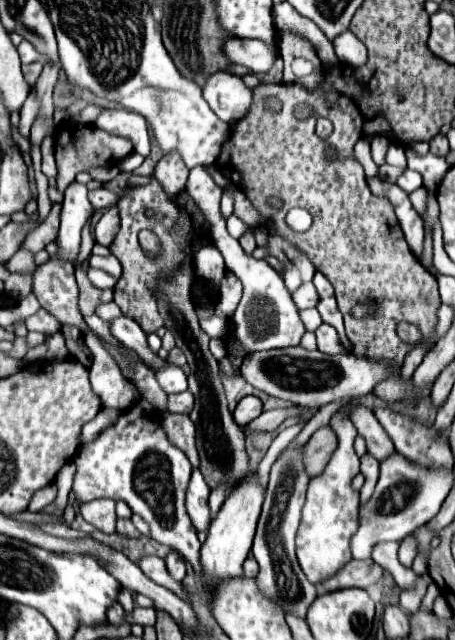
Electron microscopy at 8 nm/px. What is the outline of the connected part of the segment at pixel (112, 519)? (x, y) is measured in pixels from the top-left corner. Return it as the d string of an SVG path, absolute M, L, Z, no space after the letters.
M98 498L86 504L80 504L82 518L100 531L112 534L116 532L116 501L110 498Z

